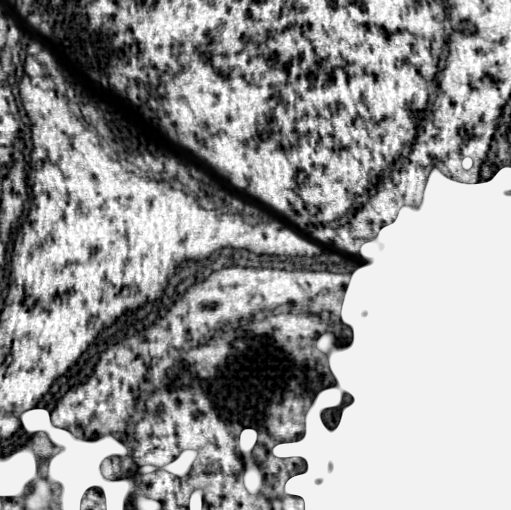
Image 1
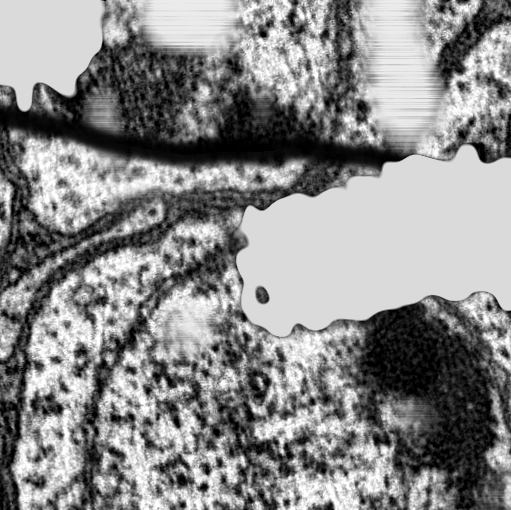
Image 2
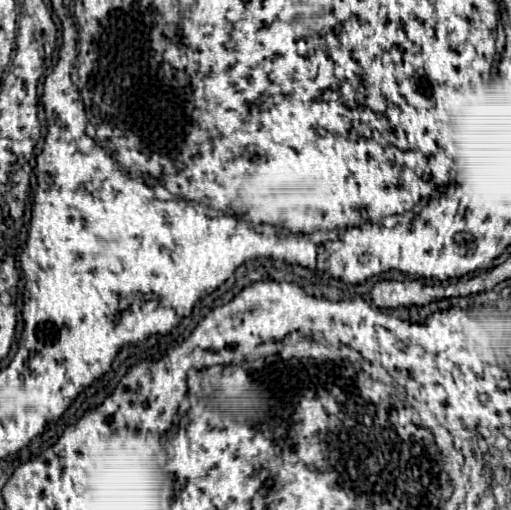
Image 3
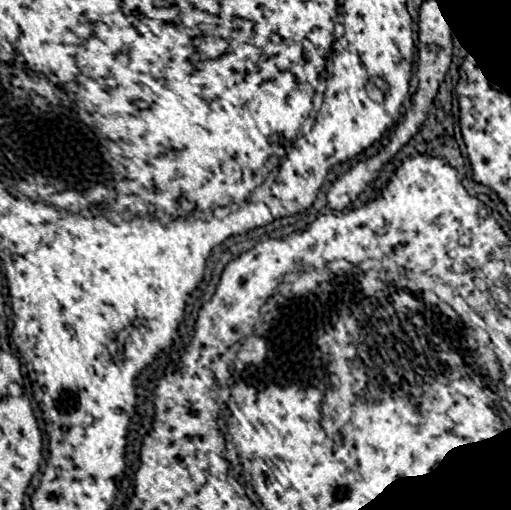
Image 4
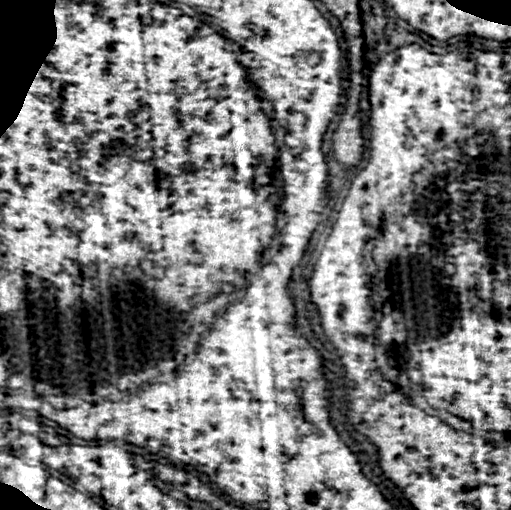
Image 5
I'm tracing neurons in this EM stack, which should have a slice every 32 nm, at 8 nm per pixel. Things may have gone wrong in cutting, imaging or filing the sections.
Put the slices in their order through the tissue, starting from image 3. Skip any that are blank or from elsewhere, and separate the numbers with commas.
3, 4, 2, 5, 1

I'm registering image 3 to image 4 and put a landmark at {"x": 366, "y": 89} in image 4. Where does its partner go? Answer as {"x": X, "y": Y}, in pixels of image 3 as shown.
{"x": 454, "y": 238}

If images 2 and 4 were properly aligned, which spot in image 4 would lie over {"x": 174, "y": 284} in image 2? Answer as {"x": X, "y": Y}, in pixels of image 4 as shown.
{"x": 300, "y": 125}

